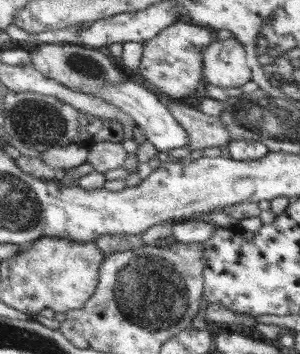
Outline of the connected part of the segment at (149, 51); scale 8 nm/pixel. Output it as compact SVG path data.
M177 21L144 42L140 63L141 81L155 87L162 98L181 101L203 84L203 52L211 43L211 31L193 21Z

